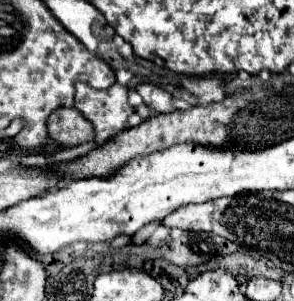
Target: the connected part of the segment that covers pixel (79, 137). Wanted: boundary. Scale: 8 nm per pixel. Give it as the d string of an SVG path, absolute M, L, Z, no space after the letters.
M57 109L47 119L47 131L49 137L65 147L95 143L95 129L93 125L75 109Z

